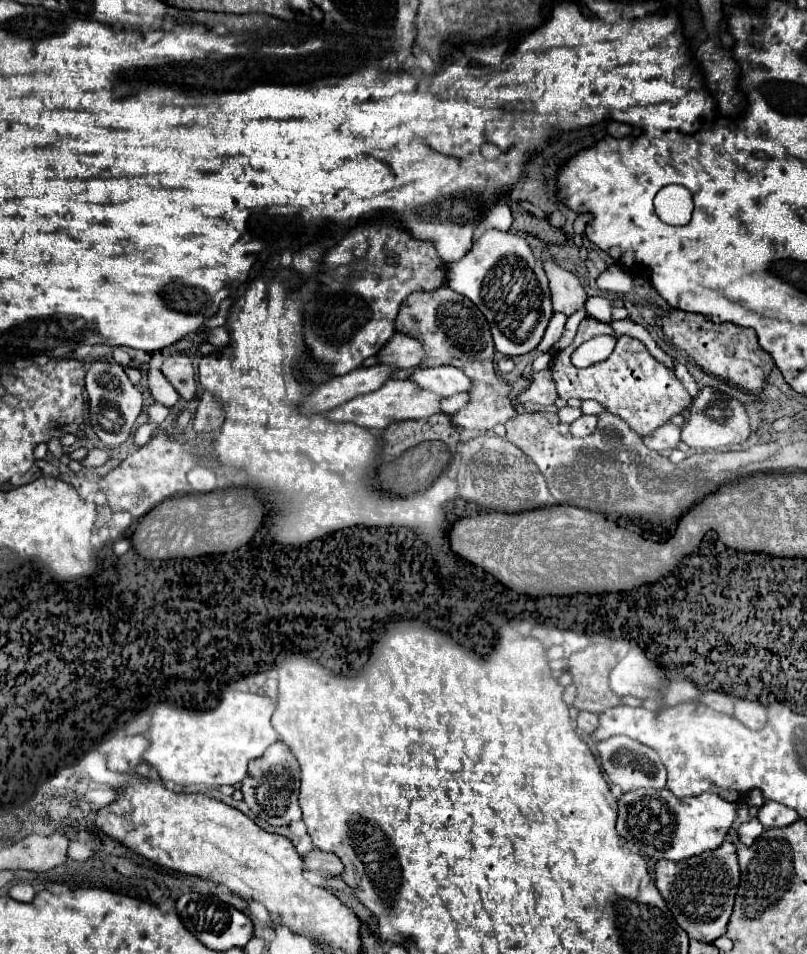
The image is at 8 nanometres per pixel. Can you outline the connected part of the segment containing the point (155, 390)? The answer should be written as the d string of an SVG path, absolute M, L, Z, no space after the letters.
M158 369L148 371L148 387L154 401L167 408L173 407L180 399L177 391Z

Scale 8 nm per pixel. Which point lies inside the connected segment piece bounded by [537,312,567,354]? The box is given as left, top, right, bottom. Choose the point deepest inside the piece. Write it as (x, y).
(557, 325)

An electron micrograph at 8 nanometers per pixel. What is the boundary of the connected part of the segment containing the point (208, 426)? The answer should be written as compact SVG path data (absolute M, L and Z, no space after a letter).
M203 394L195 420L193 420L193 428L195 428L195 432L209 432L209 430L217 432L217 428L223 424L223 418L225 416L223 416L217 400L213 400L213 396Z

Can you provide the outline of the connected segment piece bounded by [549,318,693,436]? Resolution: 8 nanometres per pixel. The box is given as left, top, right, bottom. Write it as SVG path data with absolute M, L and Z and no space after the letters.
M585 318L579 324L573 342L553 356L553 360L549 364L549 370L551 370L551 376L555 378L557 394L561 398L565 398L565 400L569 400L569 398L597 400L611 414L615 414L615 416L623 418L625 422L629 422L629 426L639 436L647 436L655 428L667 424L671 416L681 414L683 410L691 408L693 400L691 400L689 392L685 390L685 386L675 378L671 368L657 362L649 354L649 350L645 348L645 344L641 340L621 336L621 338L617 338L617 346L615 346L613 354L605 362L593 364L593 366L583 368L583 370L575 368L571 364L571 354L585 340L591 340L591 338L595 338L599 334L613 334L613 330L611 330L611 326L607 322L601 322L601 320L595 320L595 318Z

